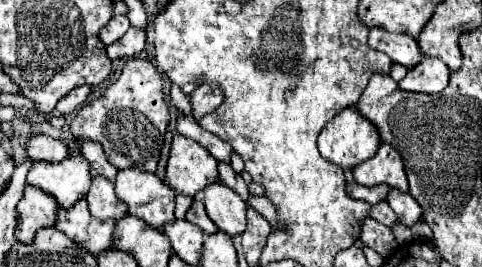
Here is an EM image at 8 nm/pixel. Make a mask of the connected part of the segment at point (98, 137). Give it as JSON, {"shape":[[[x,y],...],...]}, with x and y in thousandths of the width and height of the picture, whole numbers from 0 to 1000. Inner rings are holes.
{"shape":[[[276,217],[259,240],[247,300],[218,337],[218,352],[189,390],[176,390],[147,457],[147,502],[168,524],[205,532],[222,599],[255,637],[280,629],[293,644],[322,644],[334,569],[334,509],[351,464],[346,390],[338,375],[338,292],[330,262],[297,217]]]}

